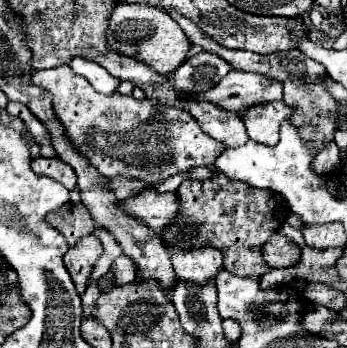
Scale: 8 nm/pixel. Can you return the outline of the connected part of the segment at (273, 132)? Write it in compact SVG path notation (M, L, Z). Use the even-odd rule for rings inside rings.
M270 102L268 106L256 106L256 110L248 110L244 114L244 124L248 130L248 136L254 142L276 146L280 140L280 124L290 118L292 108L286 102Z

